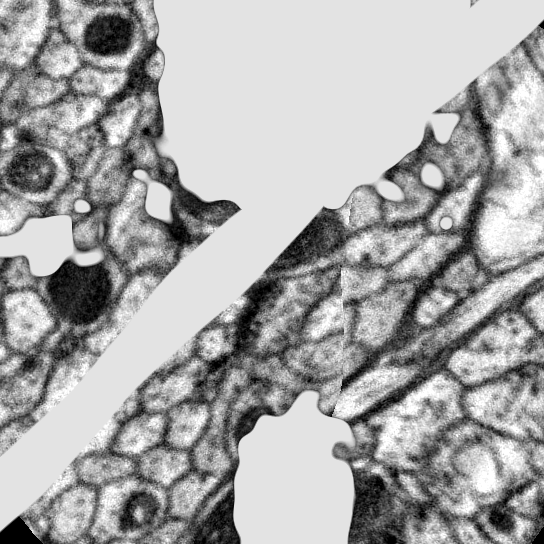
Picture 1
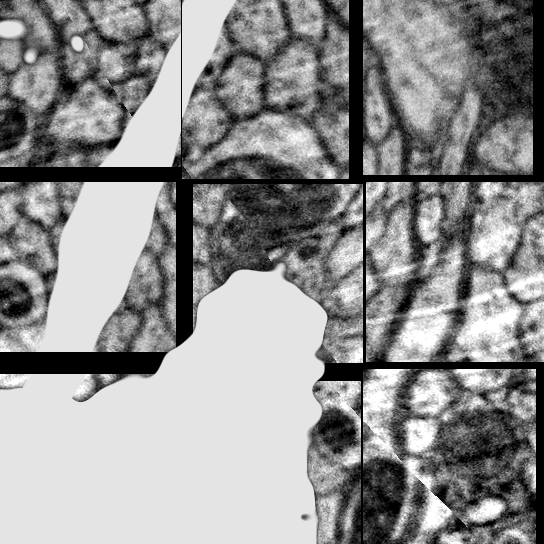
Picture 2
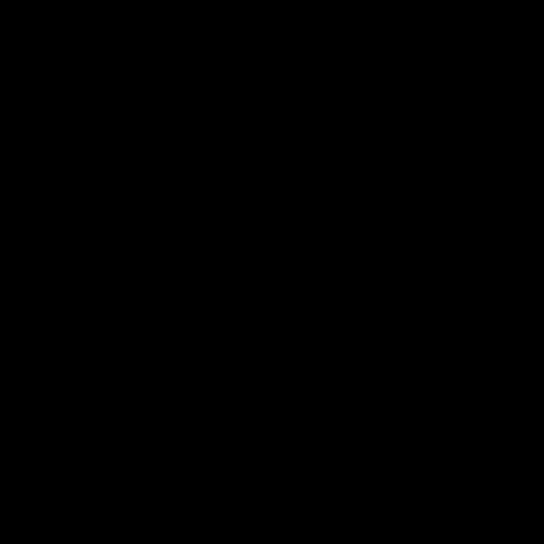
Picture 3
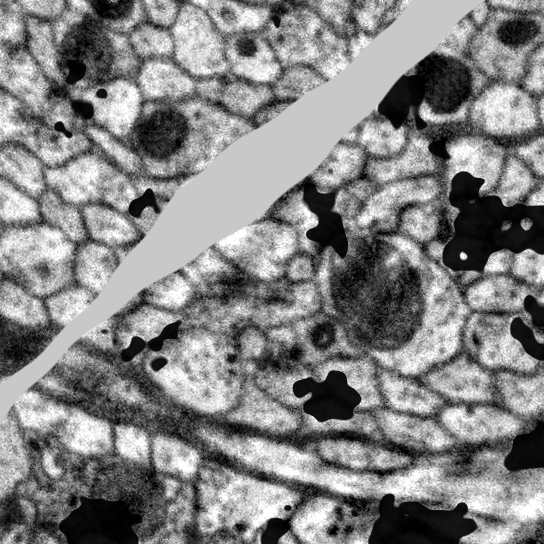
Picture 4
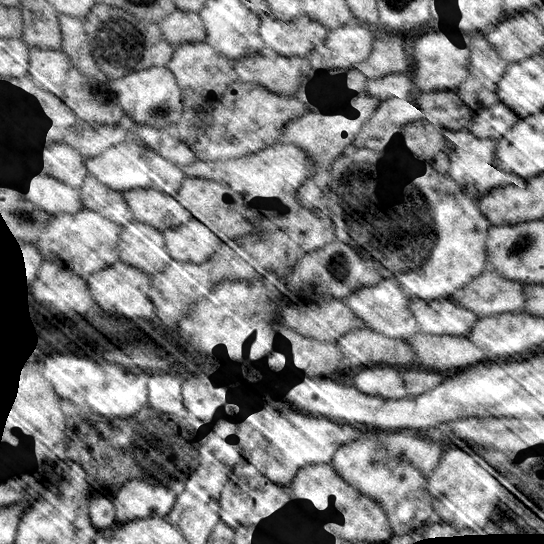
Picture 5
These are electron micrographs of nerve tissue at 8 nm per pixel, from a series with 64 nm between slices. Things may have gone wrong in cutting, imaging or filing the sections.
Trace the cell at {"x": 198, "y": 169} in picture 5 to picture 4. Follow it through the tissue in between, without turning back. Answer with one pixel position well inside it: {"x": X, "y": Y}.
{"x": 261, "y": 249}

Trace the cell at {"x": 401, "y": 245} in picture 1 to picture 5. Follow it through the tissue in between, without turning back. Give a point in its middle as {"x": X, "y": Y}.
{"x": 443, "y": 316}

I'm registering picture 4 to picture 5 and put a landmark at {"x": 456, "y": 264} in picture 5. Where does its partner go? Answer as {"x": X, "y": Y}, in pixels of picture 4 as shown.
{"x": 437, "y": 346}

